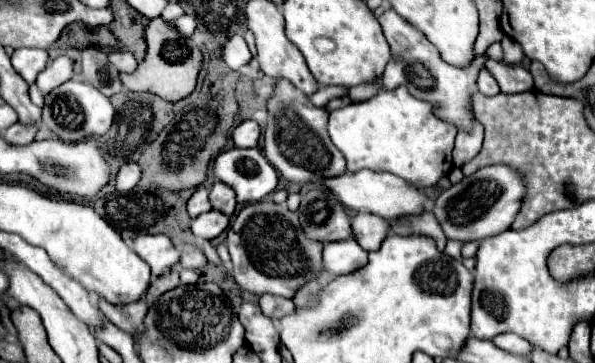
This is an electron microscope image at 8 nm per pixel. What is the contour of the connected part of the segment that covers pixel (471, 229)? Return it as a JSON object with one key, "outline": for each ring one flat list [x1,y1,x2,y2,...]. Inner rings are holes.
{"outline":[[507,165,483,167,477,173,463,177,457,185,451,185,443,191,433,207,433,215,439,221,447,239,461,243,481,241,485,237,495,237,501,231,507,231,513,223,515,213,521,207,525,195,525,185,517,171]]}

